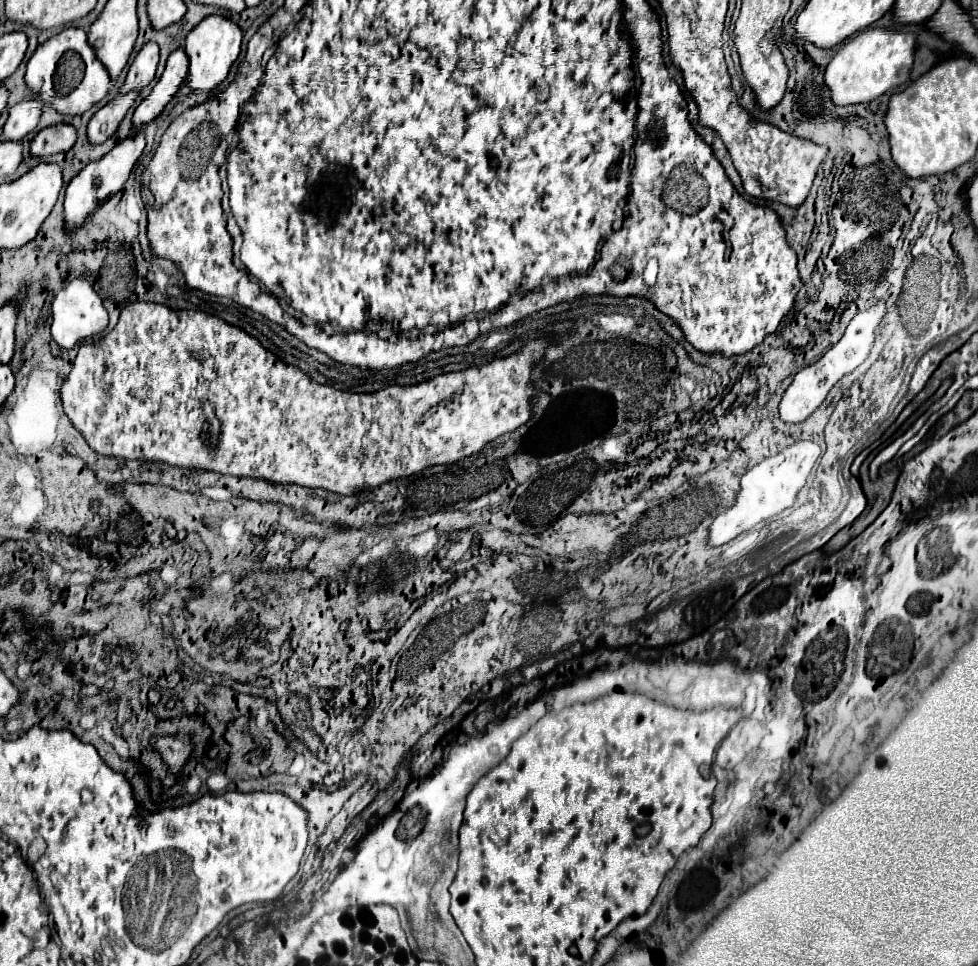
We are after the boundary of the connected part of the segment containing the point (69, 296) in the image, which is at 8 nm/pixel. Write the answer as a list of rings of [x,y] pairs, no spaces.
[[[72,279],[66,287],[58,291],[52,303],[52,337],[62,349],[72,349],[82,339],[102,333],[108,325],[108,313],[102,305],[102,299],[92,289],[92,285],[86,279]]]

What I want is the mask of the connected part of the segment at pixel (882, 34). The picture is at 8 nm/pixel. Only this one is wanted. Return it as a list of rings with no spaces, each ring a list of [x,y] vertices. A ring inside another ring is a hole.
[[[866,29],[854,35],[842,45],[842,49],[828,63],[824,73],[824,83],[830,89],[832,101],[836,105],[856,105],[866,103],[892,87],[904,83],[910,77],[912,61],[916,51],[916,35],[894,31],[894,29]]]

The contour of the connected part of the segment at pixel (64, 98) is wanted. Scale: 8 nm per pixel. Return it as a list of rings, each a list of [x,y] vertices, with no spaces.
[[[70,27],[50,37],[34,51],[26,65],[26,85],[38,93],[40,101],[50,103],[58,113],[82,115],[108,95],[112,81],[106,73],[106,67],[90,49],[86,31],[80,27]]]

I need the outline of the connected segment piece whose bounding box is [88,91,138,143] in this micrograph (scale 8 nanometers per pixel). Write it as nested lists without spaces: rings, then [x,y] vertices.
[[[130,91],[126,95],[118,95],[108,101],[100,111],[96,111],[88,123],[88,139],[92,143],[104,143],[114,135],[120,121],[124,119],[126,111],[134,105],[138,91]]]

